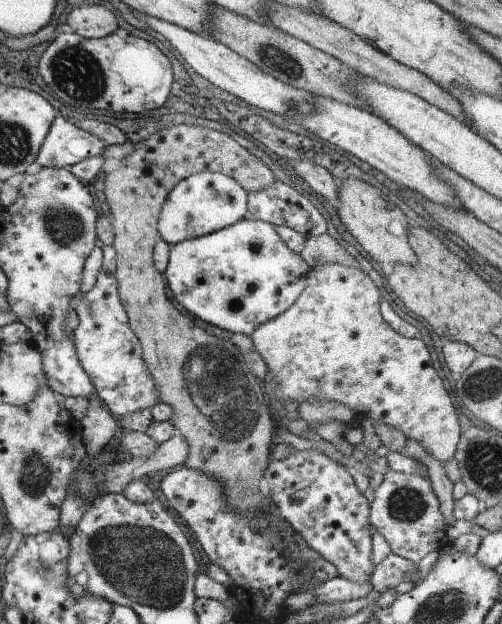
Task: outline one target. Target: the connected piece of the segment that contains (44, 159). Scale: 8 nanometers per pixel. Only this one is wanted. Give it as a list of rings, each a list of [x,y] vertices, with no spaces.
[[[58,116],[49,128],[46,148],[42,148],[42,156],[38,156],[38,164],[64,168],[88,157],[101,155],[105,148],[106,144],[100,138],[81,129],[77,122]]]

